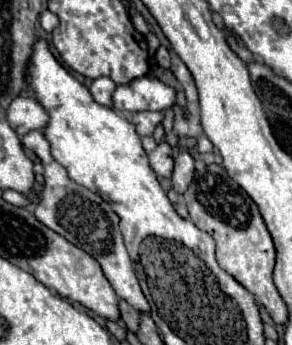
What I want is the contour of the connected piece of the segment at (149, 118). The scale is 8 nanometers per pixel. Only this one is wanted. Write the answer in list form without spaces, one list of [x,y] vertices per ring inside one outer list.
[[[133,113],[131,123],[135,125],[137,133],[145,137],[145,135],[153,135],[153,129],[157,123],[161,123],[161,119],[163,119],[163,113]]]

